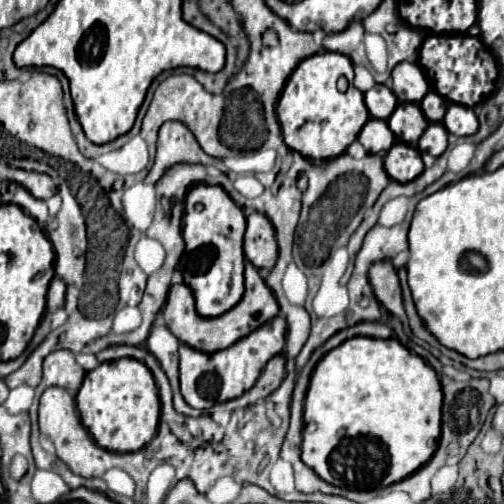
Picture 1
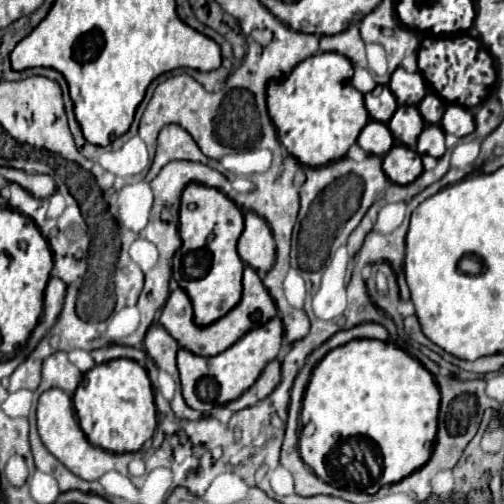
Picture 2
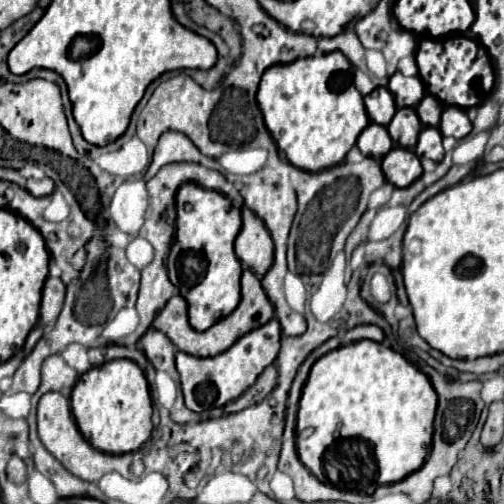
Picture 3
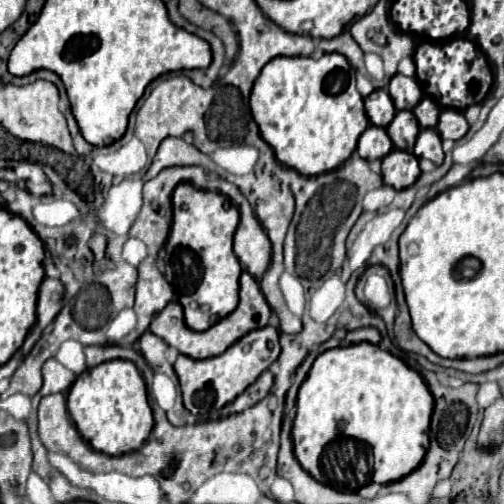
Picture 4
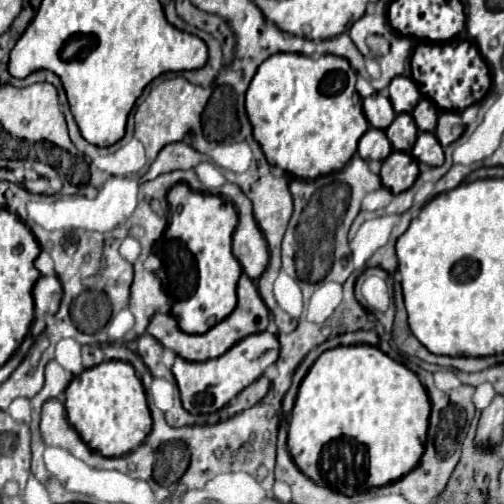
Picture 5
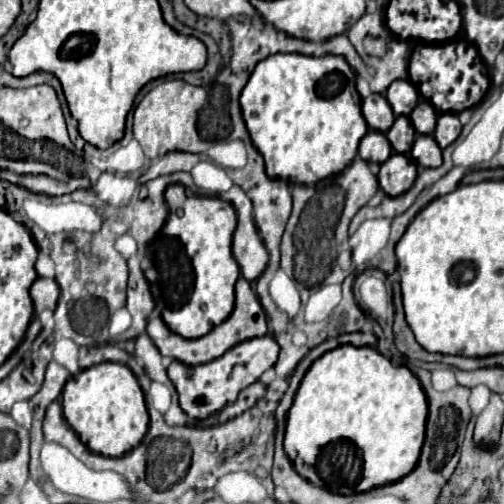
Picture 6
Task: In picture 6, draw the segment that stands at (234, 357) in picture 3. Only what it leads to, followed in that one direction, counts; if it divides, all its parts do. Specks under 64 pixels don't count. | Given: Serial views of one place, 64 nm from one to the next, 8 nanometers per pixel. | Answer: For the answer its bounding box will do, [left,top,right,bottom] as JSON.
[168,334,280,418]

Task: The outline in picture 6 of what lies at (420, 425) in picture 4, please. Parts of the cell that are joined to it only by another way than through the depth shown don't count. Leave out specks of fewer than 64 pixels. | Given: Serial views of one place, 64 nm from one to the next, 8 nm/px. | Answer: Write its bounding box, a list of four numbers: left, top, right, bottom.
[284,346,428,494]

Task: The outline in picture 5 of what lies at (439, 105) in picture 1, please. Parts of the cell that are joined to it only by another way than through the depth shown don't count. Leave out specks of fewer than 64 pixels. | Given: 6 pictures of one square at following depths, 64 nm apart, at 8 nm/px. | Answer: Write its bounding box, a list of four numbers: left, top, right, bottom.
[412,98,438,132]

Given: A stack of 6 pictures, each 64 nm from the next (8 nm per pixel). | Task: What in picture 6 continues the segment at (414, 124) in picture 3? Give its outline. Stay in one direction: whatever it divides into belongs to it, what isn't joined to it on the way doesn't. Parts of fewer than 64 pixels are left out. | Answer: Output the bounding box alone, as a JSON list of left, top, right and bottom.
[386,116,416,154]

